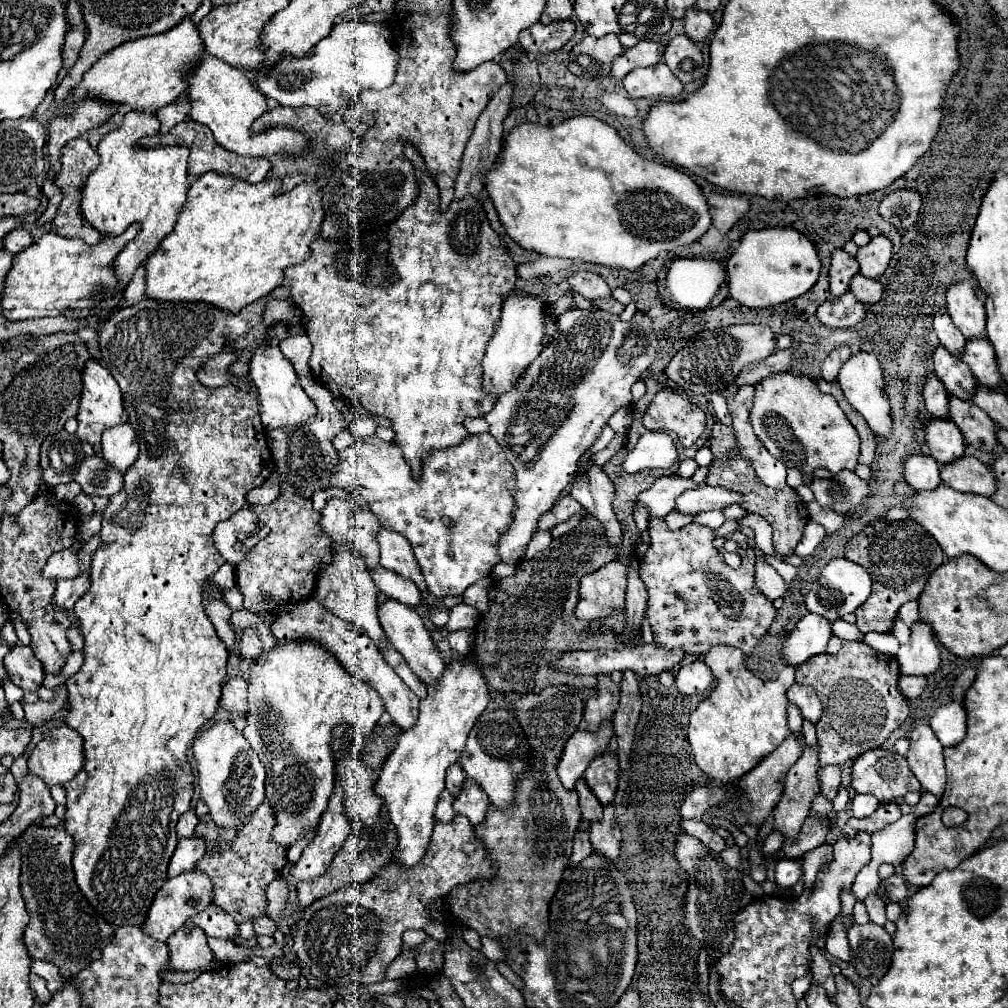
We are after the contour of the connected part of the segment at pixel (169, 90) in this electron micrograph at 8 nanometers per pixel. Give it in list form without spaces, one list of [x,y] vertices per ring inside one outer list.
[[[185,19],[179,23],[179,27],[173,27],[171,31],[153,35],[153,37],[141,37],[135,41],[127,41],[105,53],[81,79],[81,83],[71,91],[71,97],[63,105],[63,117],[69,117],[75,109],[77,101],[83,101],[87,97],[109,101],[115,105],[125,105],[131,111],[149,111],[155,113],[157,109],[173,103],[179,95],[185,93],[183,77],[187,71],[203,57],[203,43],[197,35],[197,27],[191,23],[191,19]]]

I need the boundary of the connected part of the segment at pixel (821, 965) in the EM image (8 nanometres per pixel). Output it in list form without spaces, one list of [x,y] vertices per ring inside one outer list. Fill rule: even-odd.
[[[811,947],[811,957],[813,957],[813,963],[811,963],[813,981],[811,983],[821,985],[827,991],[829,999],[835,999],[835,979],[831,973],[831,961],[817,947]]]

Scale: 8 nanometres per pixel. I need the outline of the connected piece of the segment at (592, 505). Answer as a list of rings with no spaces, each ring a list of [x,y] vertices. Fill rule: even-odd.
[[[589,465],[583,475],[577,475],[571,495],[585,505],[585,509],[595,515],[601,523],[605,523],[607,529],[607,539],[611,545],[621,543],[621,527],[617,517],[613,515],[611,501],[615,495],[615,485],[613,481],[605,475],[605,471],[599,465]]]

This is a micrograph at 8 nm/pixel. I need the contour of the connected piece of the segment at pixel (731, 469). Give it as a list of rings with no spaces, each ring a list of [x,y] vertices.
[[[715,421],[713,429],[711,429],[711,449],[713,449],[713,455],[715,455],[715,461],[711,465],[711,471],[705,479],[707,485],[721,485],[721,487],[727,487],[731,491],[739,491],[743,495],[743,507],[749,511],[749,513],[757,513],[761,517],[765,517],[765,521],[773,527],[773,543],[775,543],[775,549],[779,555],[791,555],[795,545],[799,543],[801,535],[803,535],[803,527],[805,527],[805,509],[803,509],[803,501],[801,497],[791,489],[791,487],[785,487],[781,491],[777,489],[769,489],[767,485],[759,483],[759,477],[755,475],[753,467],[741,457],[737,455],[735,459],[729,459],[727,453],[735,447],[735,437],[733,437],[733,429],[729,425],[723,425],[721,421]]]

